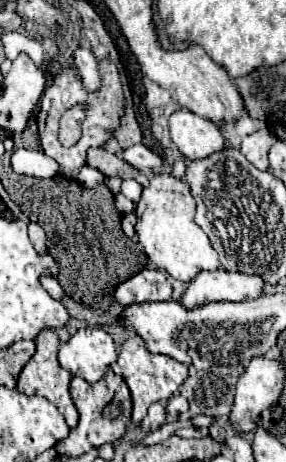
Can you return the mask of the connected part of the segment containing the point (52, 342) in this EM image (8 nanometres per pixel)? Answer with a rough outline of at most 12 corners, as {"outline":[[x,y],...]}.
{"outline":[[43,329],[17,391],[49,399],[75,427],[71,373],[57,361],[59,337]]}

